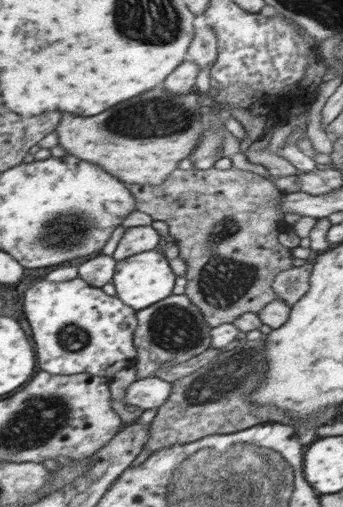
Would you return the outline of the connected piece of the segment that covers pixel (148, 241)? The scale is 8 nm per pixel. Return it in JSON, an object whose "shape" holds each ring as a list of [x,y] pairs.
{"shape":[[[151,225],[128,227],[116,244],[111,258],[117,261],[141,252],[153,251],[157,242],[159,234]]]}

